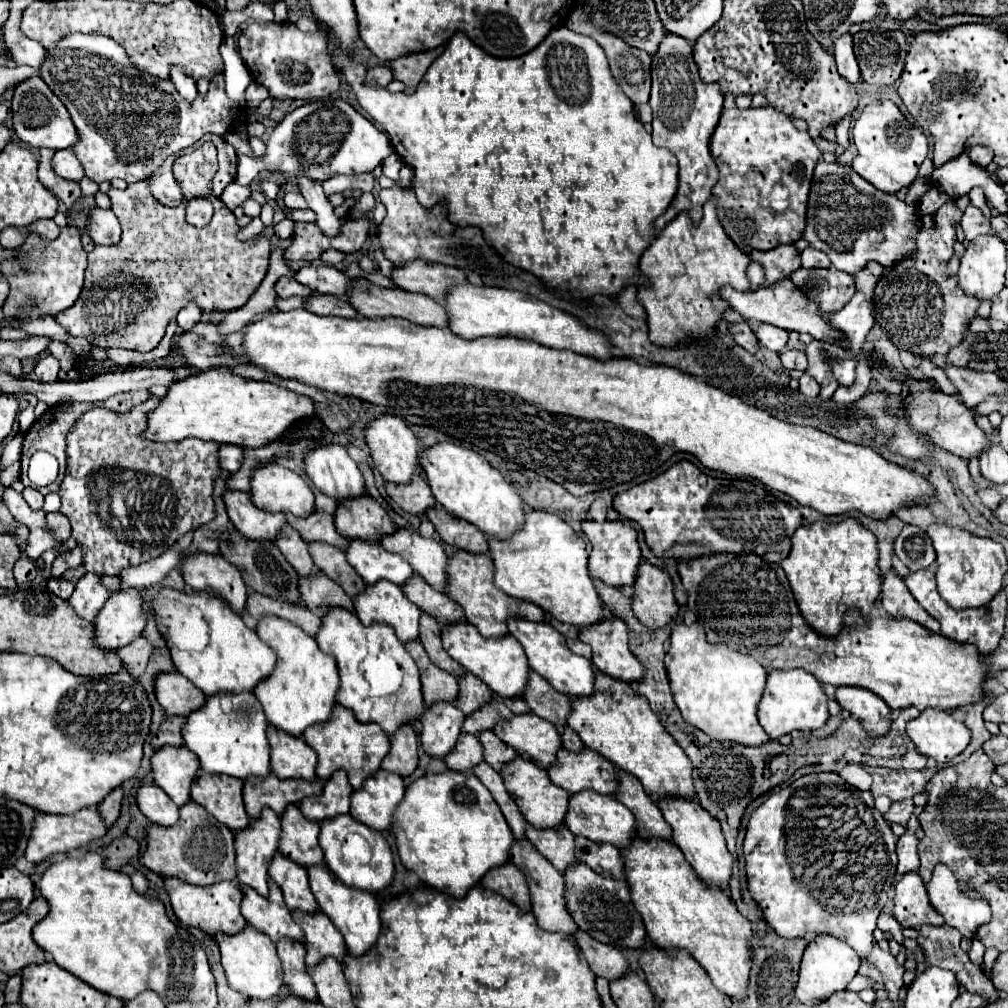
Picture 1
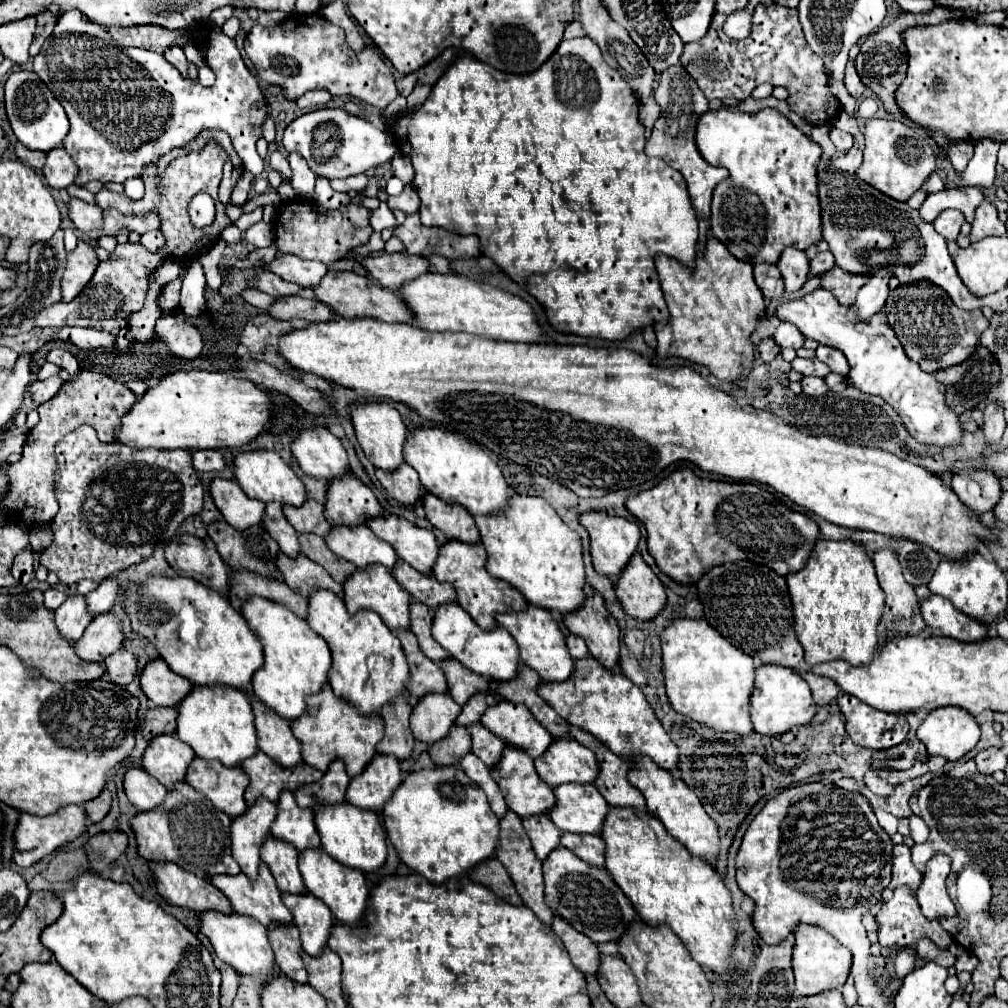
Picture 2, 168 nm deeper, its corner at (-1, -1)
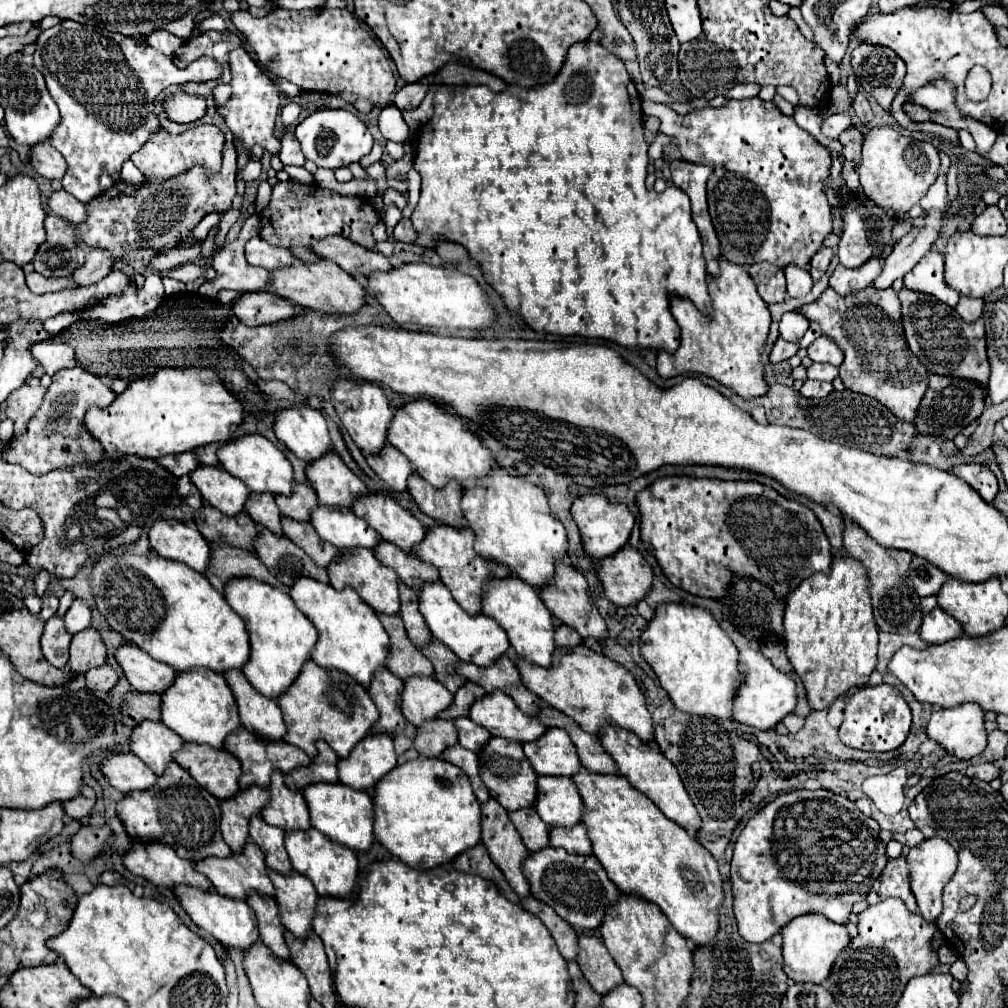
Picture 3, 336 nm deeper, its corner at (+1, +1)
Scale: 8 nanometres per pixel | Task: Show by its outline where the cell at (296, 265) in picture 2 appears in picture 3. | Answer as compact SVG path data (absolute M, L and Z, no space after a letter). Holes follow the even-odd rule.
M251 237L245 243L245 257L251 265L263 267L267 271L287 267L293 263L293 253L289 249L281 249L275 245L269 245L261 237Z

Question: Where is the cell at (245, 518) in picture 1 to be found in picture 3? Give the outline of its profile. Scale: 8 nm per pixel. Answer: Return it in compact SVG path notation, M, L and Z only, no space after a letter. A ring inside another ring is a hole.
M199 465L193 473L189 473L189 477L203 495L203 499L209 505L217 507L221 513L235 515L243 511L249 489L239 479L231 477L225 469Z

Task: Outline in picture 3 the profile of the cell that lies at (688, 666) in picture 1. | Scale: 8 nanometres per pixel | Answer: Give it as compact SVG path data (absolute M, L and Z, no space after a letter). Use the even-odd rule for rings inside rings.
M661 603L641 633L641 657L655 671L661 687L679 711L731 719L733 699L741 685L737 647L711 611L683 603Z

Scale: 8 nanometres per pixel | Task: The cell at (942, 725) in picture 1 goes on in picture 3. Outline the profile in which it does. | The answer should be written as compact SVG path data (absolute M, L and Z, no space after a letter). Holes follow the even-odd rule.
M977 703L935 709L927 723L927 735L957 759L973 759L987 747L983 715L985 711Z

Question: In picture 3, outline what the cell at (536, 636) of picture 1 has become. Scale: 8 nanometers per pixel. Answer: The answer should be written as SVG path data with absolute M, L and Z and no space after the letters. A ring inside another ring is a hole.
M505 577L505 579L489 579L487 585L483 585L483 613L493 617L507 633L511 647L515 649L517 657L549 667L553 661L553 651L555 651L555 629L553 629L553 619L549 609L543 605L541 597L531 585L525 585L519 577Z

